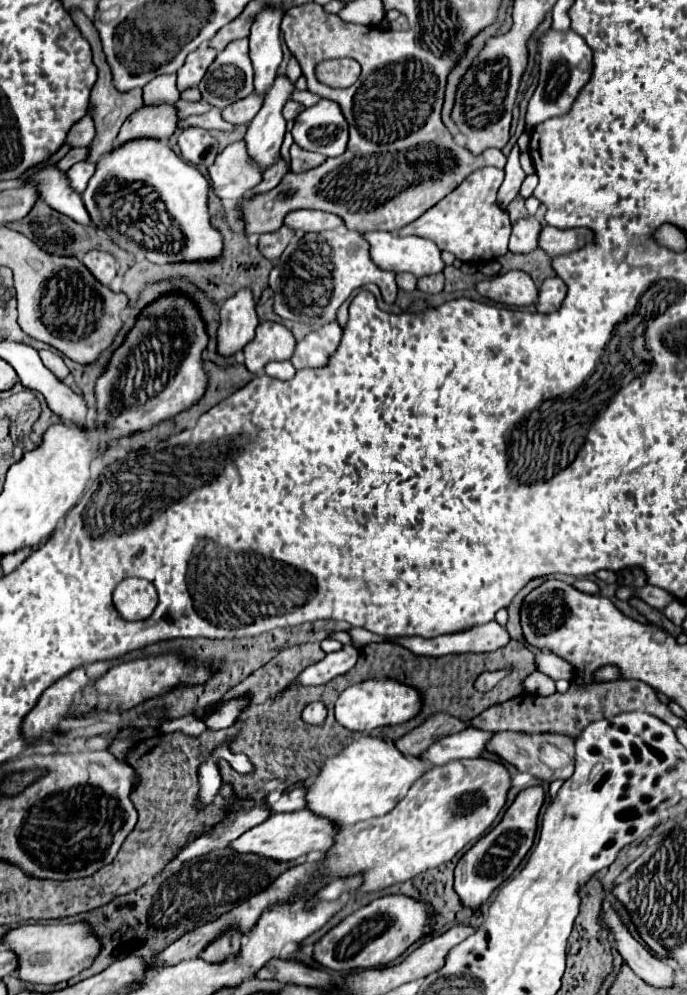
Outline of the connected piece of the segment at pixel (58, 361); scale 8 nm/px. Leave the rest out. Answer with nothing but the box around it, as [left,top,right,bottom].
[39,351,69,379]

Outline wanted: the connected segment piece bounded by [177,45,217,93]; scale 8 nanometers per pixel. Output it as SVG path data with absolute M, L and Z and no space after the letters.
M201 45L199 49L195 49L195 53L189 53L185 65L177 71L177 89L183 93L185 89L197 87L215 55L215 49L211 49L209 45Z

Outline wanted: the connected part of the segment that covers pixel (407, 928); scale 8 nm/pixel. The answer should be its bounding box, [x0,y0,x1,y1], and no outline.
[313,895,427,971]

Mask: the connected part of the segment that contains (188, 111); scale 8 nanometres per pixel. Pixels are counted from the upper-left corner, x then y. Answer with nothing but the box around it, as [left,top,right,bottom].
[175,99,211,119]

